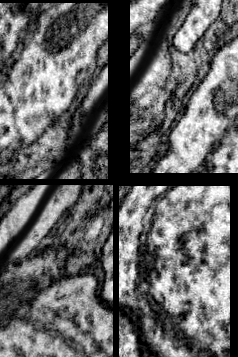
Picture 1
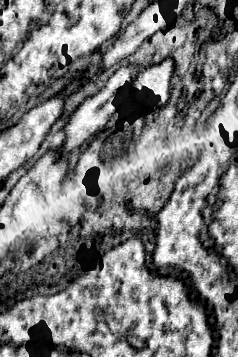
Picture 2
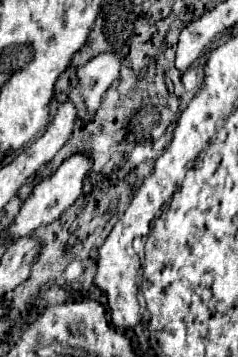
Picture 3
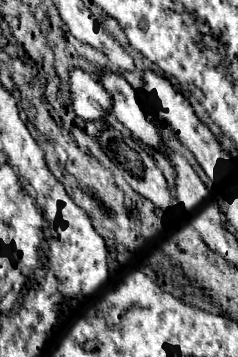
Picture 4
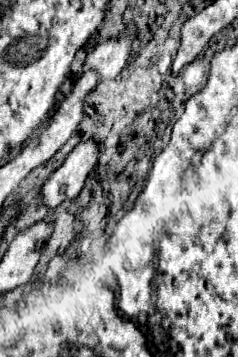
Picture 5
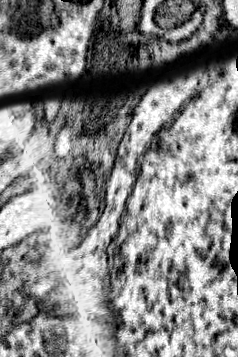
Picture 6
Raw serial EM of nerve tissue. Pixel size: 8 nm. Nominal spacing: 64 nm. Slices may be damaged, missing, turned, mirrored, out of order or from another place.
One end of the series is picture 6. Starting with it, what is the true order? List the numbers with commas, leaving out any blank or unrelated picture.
6, 3, 5, 1, 2, 4

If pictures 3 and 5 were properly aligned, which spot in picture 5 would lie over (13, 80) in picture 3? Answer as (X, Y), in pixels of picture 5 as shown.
(7, 83)

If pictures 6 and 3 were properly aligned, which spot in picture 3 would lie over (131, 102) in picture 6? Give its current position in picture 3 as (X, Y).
(164, 128)

